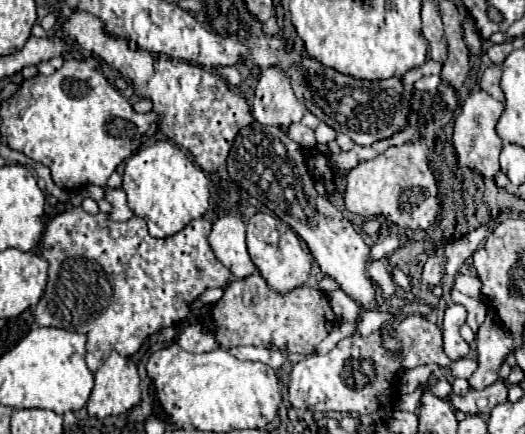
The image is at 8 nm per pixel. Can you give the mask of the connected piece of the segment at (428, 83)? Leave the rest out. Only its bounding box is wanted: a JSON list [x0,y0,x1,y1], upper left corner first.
[414,76,440,92]

